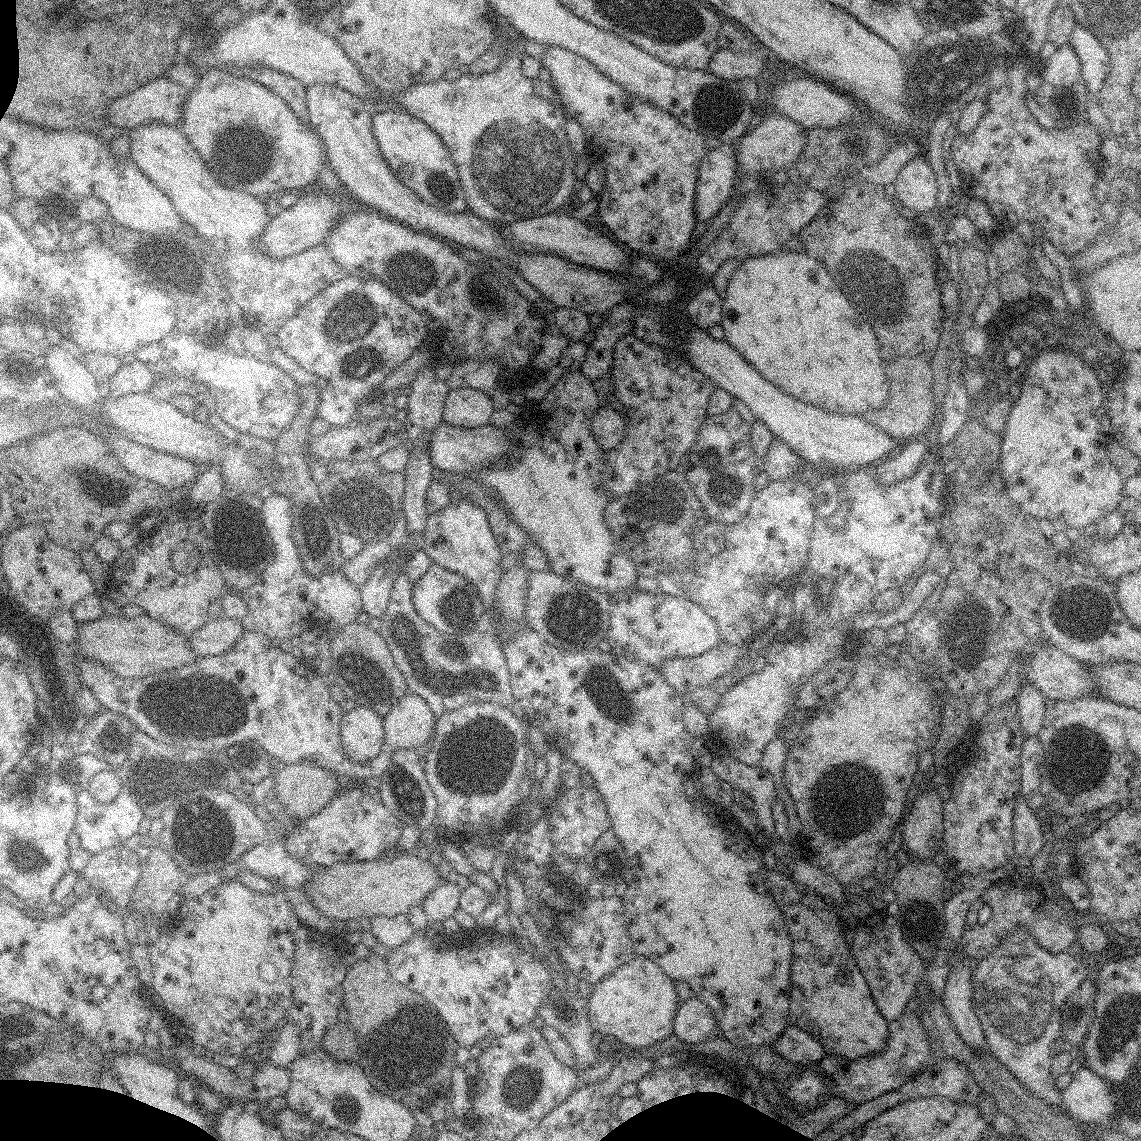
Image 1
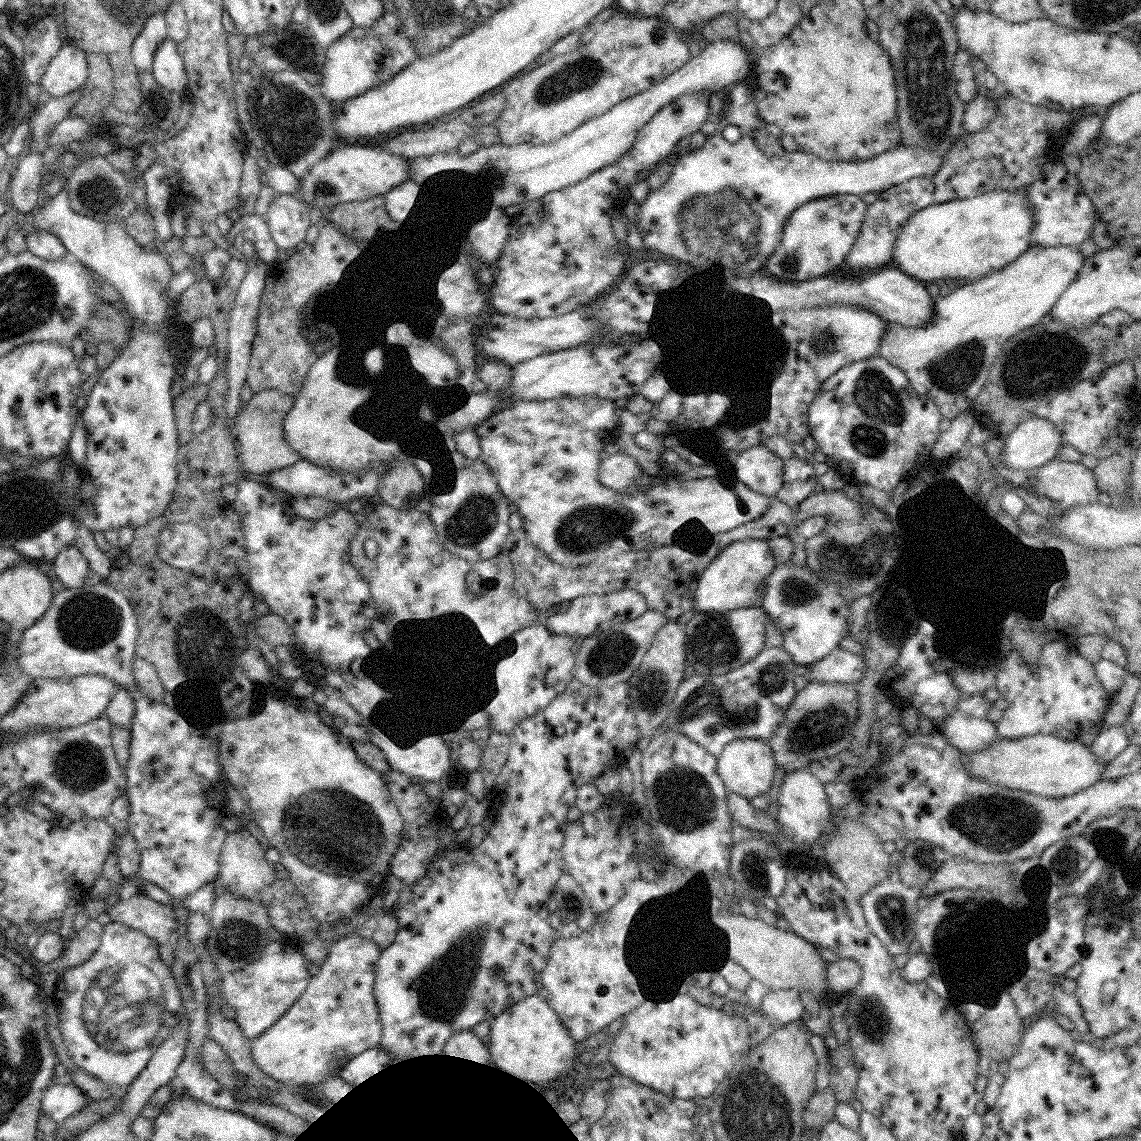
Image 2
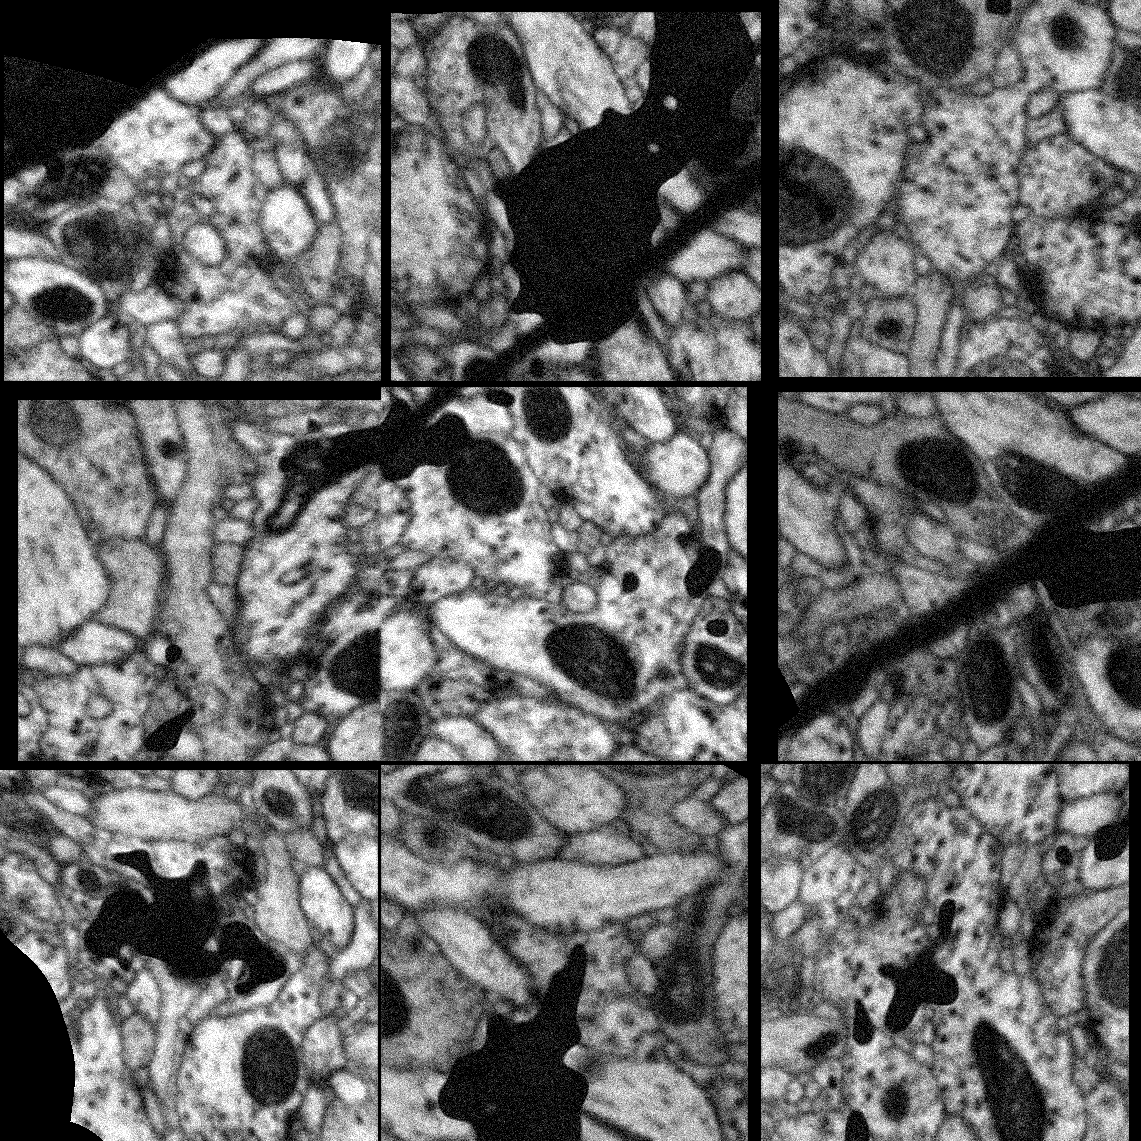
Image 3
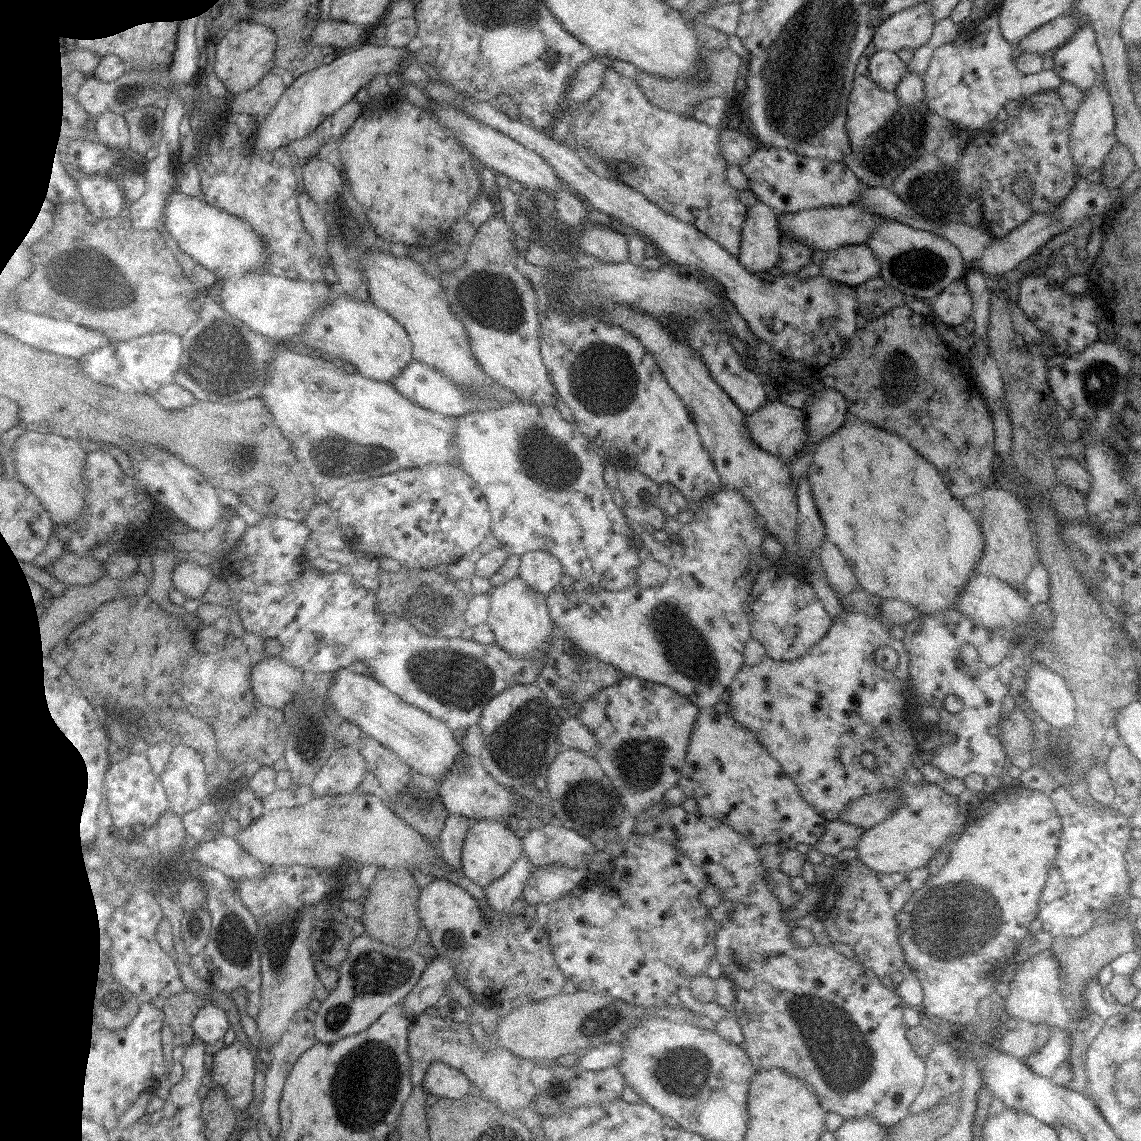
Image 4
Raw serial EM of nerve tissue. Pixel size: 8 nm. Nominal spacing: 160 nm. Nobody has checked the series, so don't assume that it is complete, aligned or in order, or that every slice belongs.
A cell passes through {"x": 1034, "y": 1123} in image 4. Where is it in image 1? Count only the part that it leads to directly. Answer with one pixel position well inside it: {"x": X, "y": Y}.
{"x": 828, "y": 998}

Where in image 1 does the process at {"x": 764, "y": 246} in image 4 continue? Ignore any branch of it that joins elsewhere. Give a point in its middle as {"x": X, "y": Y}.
{"x": 715, "y": 176}

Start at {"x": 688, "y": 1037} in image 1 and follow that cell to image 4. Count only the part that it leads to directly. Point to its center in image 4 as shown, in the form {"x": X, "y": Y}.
{"x": 859, "y": 1139}

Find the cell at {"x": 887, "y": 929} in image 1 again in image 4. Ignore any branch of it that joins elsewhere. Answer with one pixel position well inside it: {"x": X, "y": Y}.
{"x": 1056, "y": 1050}

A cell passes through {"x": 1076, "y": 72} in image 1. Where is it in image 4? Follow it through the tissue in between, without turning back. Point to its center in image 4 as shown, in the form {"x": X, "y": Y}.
{"x": 1092, "y": 134}

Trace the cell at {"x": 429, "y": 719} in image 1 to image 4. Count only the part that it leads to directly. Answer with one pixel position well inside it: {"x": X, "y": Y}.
{"x": 489, "y": 850}

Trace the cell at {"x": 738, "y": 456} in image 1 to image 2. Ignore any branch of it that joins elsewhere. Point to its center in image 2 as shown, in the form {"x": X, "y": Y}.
{"x": 471, "y": 515}

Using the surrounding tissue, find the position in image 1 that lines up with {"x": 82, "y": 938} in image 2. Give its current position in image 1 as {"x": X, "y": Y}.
{"x": 1060, "y": 930}

